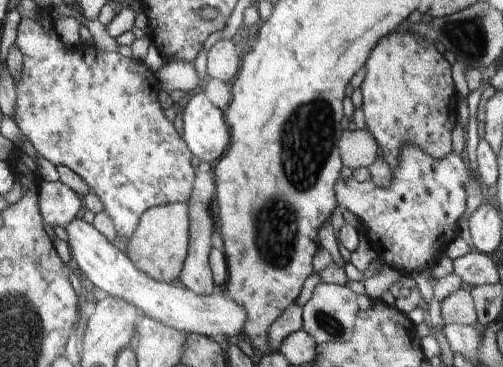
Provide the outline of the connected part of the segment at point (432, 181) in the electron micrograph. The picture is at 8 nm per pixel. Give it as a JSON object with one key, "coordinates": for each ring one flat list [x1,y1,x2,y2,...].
{"coordinates":[[406,143,406,145,402,145,402,149,400,149,400,157,398,157,398,167,396,167,396,171,392,172,392,181,390,181,390,185,388,187,378,187,372,179,368,181,364,181,360,183,359,181,355,181,353,177,348,179,338,179,338,183,334,185,336,202,339,207,344,207,344,209,348,209,350,213,353,213,360,221,362,228,365,232,365,235,374,249,377,252,379,259,382,264,388,263,390,267,394,267,394,269,402,272,402,273,419,273,423,270,426,270,428,267,432,267,438,259,443,256,448,245,452,243,452,241,456,240,459,236,461,236,461,228,459,225,459,220,462,215,466,212,466,185,468,181,470,181,470,169,468,167,467,159,463,156,460,157,460,154,455,151,450,151,444,159,432,159,426,151,420,151,416,145,410,145,410,143]]}

